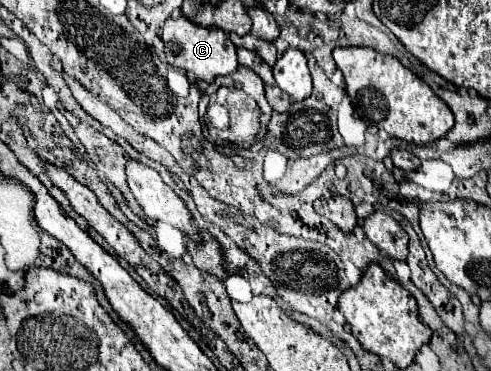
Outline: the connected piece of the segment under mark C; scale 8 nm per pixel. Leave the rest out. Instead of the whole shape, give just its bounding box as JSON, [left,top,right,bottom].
[161,17,239,83]

